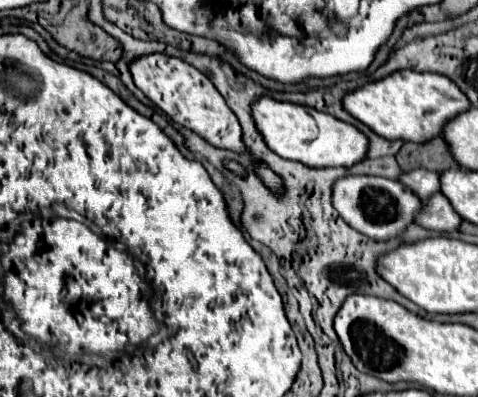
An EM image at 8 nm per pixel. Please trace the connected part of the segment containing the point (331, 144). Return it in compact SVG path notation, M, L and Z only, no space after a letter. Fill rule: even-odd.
M268 95L258 97L250 105L250 113L268 149L284 159L298 161L308 167L350 167L362 161L366 155L368 139L354 125L342 123L328 113L320 113L296 103L276 101Z

